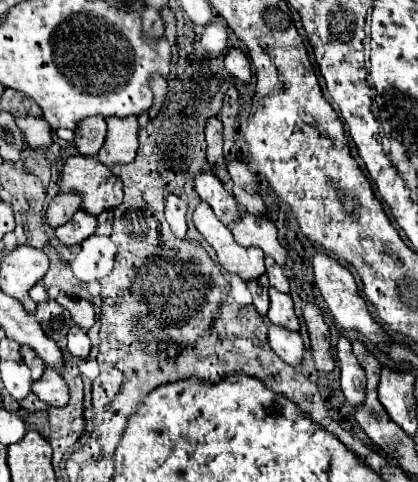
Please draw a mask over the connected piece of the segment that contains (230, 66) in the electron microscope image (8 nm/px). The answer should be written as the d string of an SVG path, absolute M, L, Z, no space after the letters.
M230 48L230 50L226 52L224 66L226 66L226 70L228 70L236 80L242 80L244 84L246 84L246 82L250 80L250 76L252 76L250 62L248 62L248 58L246 58L238 48Z

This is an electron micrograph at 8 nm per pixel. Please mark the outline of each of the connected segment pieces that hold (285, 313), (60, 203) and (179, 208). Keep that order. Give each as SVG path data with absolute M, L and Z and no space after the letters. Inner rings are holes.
M272 286L268 288L268 294L270 294L270 310L268 310L270 322L276 326L284 326L288 330L298 330L298 318L294 314L292 298L284 292L278 292Z
M58 194L50 202L46 210L46 224L50 228L58 228L60 224L66 224L74 212L80 208L80 196L76 194Z
M170 194L164 202L164 214L166 214L166 222L170 224L170 230L178 238L184 238L186 236L186 200Z

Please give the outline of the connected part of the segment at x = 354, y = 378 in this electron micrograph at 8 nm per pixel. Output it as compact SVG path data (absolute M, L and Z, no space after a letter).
M340 338L336 344L336 356L340 362L340 388L346 400L356 406L364 400L364 370L352 354L352 344L346 338Z

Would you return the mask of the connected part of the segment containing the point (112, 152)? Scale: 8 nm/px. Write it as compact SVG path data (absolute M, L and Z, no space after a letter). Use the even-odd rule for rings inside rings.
M126 116L124 120L106 120L108 136L100 152L96 154L104 166L130 164L134 162L138 150L138 122L136 116Z

